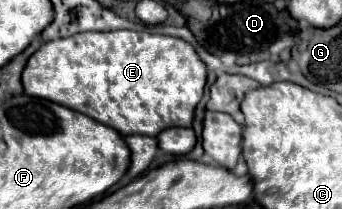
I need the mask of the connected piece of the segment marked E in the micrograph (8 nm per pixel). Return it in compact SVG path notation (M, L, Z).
M133 30L81 32L69 38L57 38L41 44L41 48L27 60L21 80L25 94L65 104L67 108L73 108L93 120L99 120L101 124L117 130L123 136L157 136L157 132L173 126L191 128L193 110L203 98L207 68L197 56L195 48L181 38Z

